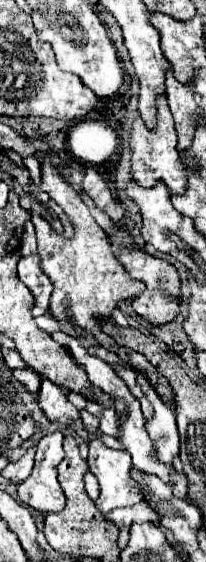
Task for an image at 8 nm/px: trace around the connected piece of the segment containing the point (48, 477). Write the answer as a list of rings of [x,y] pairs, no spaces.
[[[52,432],[38,442],[34,470],[18,488],[18,498],[44,516],[64,508],[64,492],[56,480],[56,468],[64,456],[62,440],[62,432]]]

